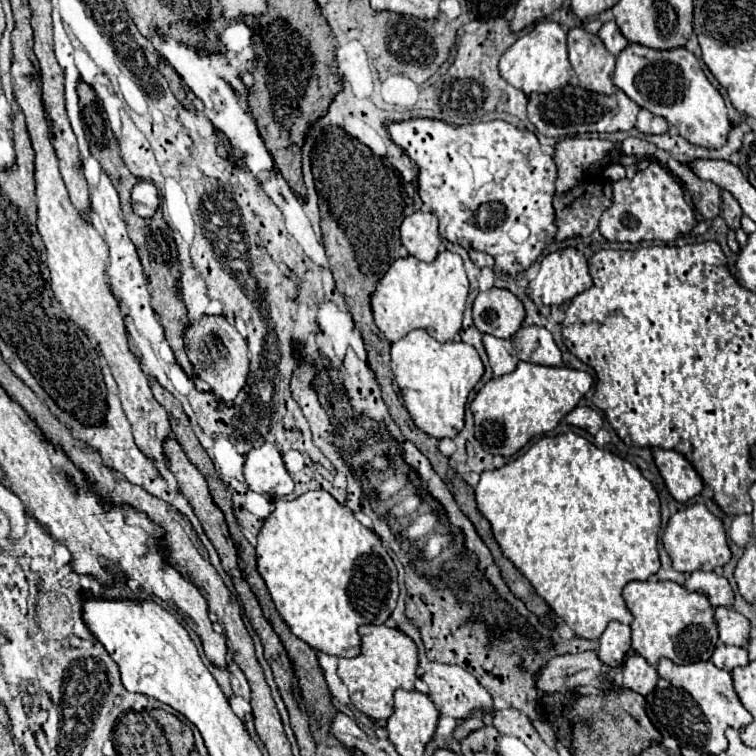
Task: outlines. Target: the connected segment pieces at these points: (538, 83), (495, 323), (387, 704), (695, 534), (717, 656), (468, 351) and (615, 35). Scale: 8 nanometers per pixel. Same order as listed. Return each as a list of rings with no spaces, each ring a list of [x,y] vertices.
[[[543,20],[535,24],[531,32],[521,36],[511,48],[505,50],[505,54],[499,60],[499,70],[501,70],[501,76],[511,86],[523,90],[525,94],[531,94],[531,92],[547,94],[551,90],[567,86],[573,76],[573,68],[567,60],[567,42],[565,42],[563,28],[553,20]]]
[[[491,288],[479,292],[473,302],[473,322],[475,326],[497,338],[511,338],[515,330],[521,328],[525,318],[525,308],[515,294],[505,288]]]
[[[367,624],[359,628],[359,636],[361,636],[361,652],[359,656],[353,658],[339,658],[339,666],[337,666],[337,674],[343,680],[343,684],[349,688],[349,696],[351,702],[357,710],[361,710],[365,716],[373,718],[373,720],[387,720],[393,714],[393,692],[397,688],[403,690],[411,690],[415,680],[417,680],[417,646],[411,638],[407,638],[401,630],[397,628],[387,628],[385,624]]]
[[[693,504],[693,506],[687,506],[685,510],[671,514],[669,524],[663,532],[663,546],[667,554],[671,556],[673,568],[679,572],[715,570],[715,568],[725,566],[731,558],[723,524],[703,504]]]
[[[717,644],[715,650],[713,650],[713,656],[711,656],[711,662],[717,668],[723,668],[723,670],[731,672],[735,666],[745,666],[749,662],[749,658],[747,658],[747,650],[741,648],[741,646]]]
[[[413,330],[391,344],[391,370],[413,422],[437,440],[455,438],[463,428],[467,396],[483,376],[483,362],[477,350],[465,342],[441,344],[425,330]]]
[[[605,22],[605,24],[601,26],[601,30],[599,30],[597,36],[603,40],[607,52],[613,54],[613,56],[617,56],[617,54],[629,44],[629,42],[623,38],[623,34],[619,32],[619,28],[617,28],[615,22]]]

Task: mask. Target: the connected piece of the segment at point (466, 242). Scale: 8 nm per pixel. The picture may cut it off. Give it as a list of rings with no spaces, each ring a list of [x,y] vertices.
[[[413,118],[413,120],[403,120],[403,122],[389,122],[387,130],[389,130],[391,140],[395,144],[399,144],[407,152],[407,156],[411,160],[415,160],[415,164],[419,166],[419,196],[421,196],[423,204],[439,218],[439,234],[441,234],[441,238],[445,238],[449,242],[455,242],[455,244],[461,244],[465,250],[473,248],[473,250],[487,252],[489,256],[495,258],[495,270],[499,270],[503,274],[509,274],[509,276],[515,276],[515,274],[525,272],[527,268],[531,268],[537,262],[537,258],[541,256],[543,248],[553,242],[557,226],[555,226],[555,210],[553,210],[551,200],[553,200],[553,194],[555,194],[557,166],[555,166],[553,156],[541,152],[539,140],[537,140],[537,136],[533,132],[519,130],[513,124],[503,122],[503,120],[479,122],[479,124],[467,124],[467,126],[451,126],[451,124],[441,122],[441,120],[429,120],[429,118]]]

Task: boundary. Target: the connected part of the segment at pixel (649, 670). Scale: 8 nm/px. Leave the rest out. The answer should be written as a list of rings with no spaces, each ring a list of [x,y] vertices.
[[[631,656],[625,662],[623,670],[623,686],[639,692],[641,696],[647,696],[657,686],[657,668],[651,666],[643,656]]]

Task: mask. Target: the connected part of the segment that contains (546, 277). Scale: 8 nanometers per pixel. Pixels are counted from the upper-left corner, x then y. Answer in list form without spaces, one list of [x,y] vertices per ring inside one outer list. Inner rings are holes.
[[[563,248],[563,250],[547,254],[541,260],[537,276],[527,286],[527,296],[537,306],[553,306],[553,304],[561,306],[561,304],[569,302],[571,298],[575,298],[577,294],[581,294],[583,290],[587,290],[591,286],[591,282],[593,280],[589,276],[589,268],[587,268],[585,256],[579,250],[575,250],[575,248]]]

